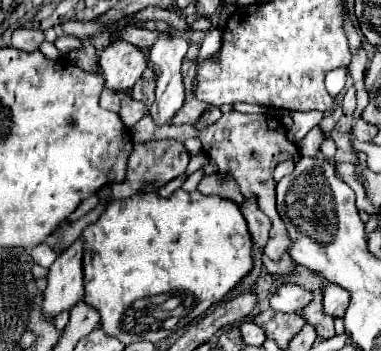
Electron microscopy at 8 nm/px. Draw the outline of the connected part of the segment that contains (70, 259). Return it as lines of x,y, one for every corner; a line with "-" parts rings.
78,238
50,266
48,288
44,290
44,304
42,304
46,316
56,316
62,310
70,310
76,302
84,298
82,256
84,256
84,238

